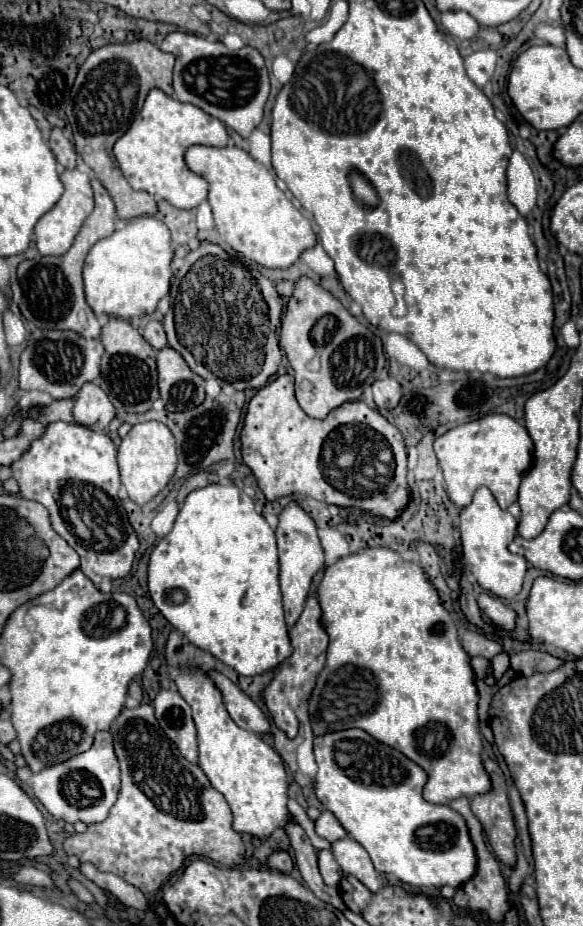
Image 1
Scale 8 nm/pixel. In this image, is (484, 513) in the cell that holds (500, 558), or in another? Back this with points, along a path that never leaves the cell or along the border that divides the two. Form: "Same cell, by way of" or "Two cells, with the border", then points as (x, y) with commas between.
Same cell, by way of (501, 557)

